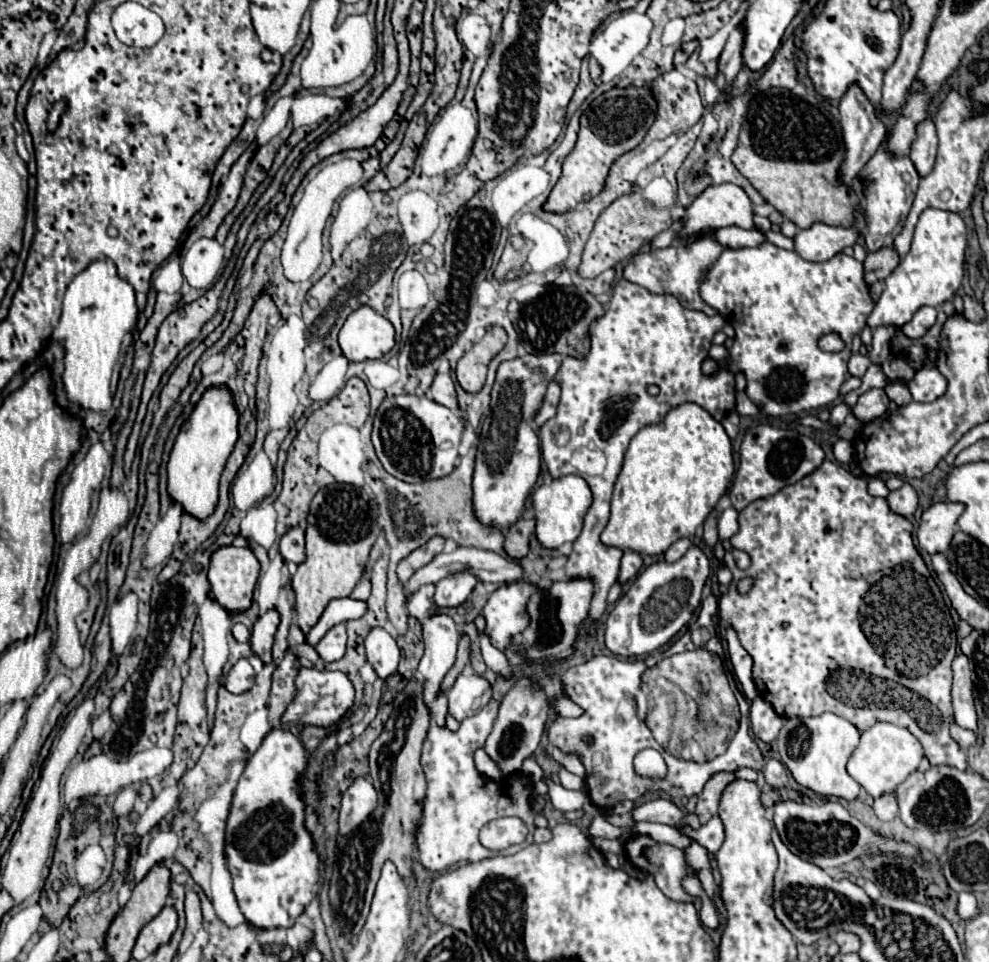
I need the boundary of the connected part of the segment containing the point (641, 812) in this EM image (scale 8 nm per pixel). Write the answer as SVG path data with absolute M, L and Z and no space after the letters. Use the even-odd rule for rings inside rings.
M656 799L656 801L640 805L638 809L632 811L632 817L634 821L654 821L654 823L664 823L664 825L688 823L692 829L700 827L696 815L684 815L674 803L666 799Z

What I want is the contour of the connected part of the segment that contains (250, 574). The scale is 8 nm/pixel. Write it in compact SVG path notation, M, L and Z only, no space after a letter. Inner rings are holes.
M226 545L212 553L210 557L210 569L208 569L208 581L212 585L214 599L226 609L226 611L244 611L252 603L252 593L258 581L260 563L250 547L234 547Z

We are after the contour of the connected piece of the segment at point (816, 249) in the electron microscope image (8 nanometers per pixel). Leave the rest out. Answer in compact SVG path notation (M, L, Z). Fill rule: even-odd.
M856 213L856 225L850 229L830 227L826 223L814 223L808 229L802 229L794 237L796 253L812 263L824 263L840 253L844 247L854 245L860 231L866 227L864 215Z

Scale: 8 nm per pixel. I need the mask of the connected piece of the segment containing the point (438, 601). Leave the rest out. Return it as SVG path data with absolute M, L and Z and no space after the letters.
M456 573L436 583L434 593L434 609L460 607L472 593L476 585L476 577L470 573Z

